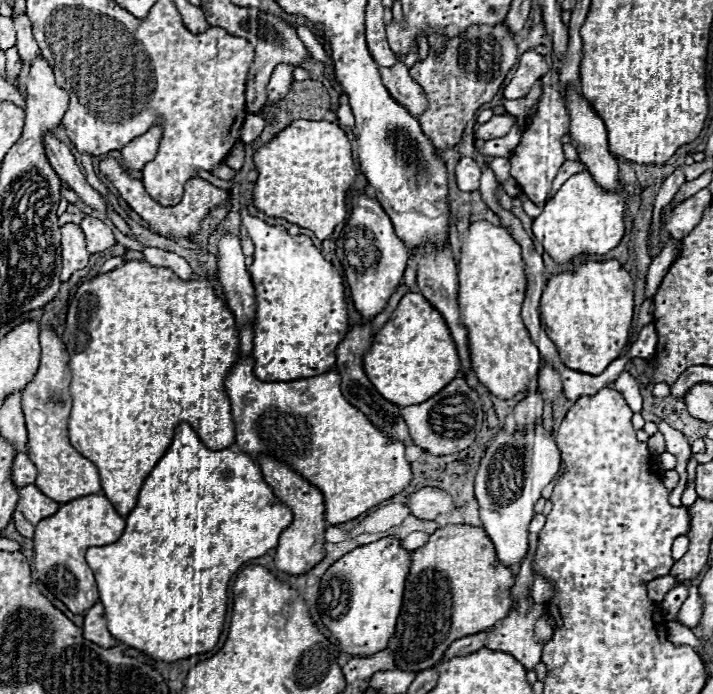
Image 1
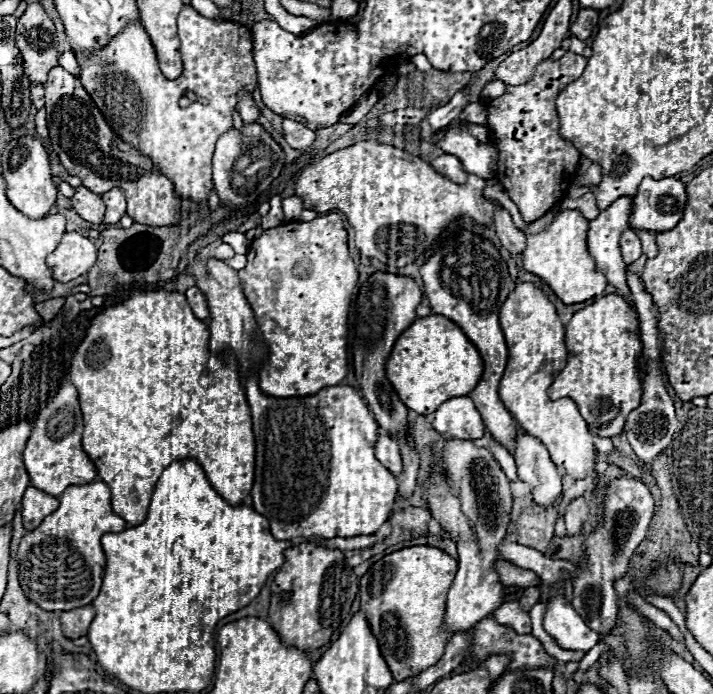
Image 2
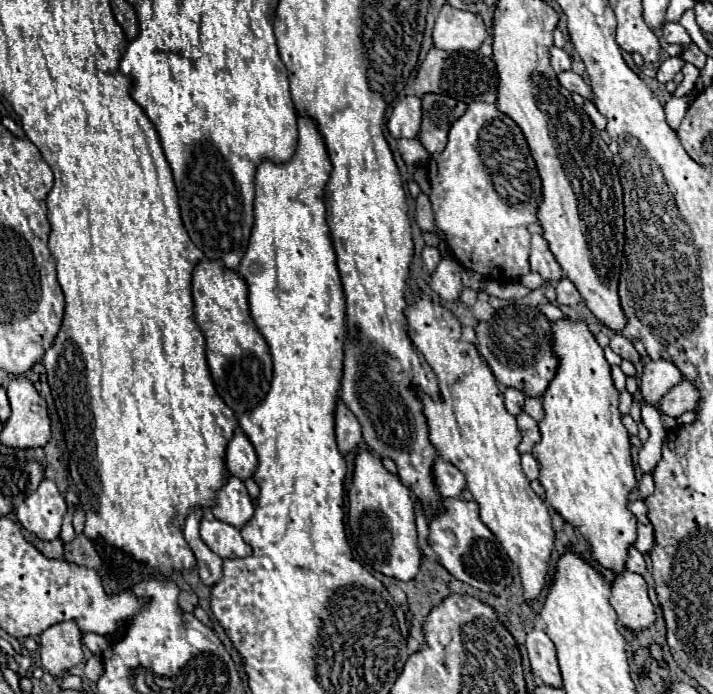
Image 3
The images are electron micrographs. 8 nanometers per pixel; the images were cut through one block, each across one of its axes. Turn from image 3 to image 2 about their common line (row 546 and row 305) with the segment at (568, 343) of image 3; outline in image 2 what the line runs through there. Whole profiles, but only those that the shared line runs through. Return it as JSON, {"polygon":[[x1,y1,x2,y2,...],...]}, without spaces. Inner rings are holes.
{"polygon":[[608,294,594,304,578,310,566,326,568,364,554,378,548,388,552,400,572,398,586,418,592,434,600,438,614,438,624,430,626,416,640,406,642,384,638,374,638,358,642,342,638,336,638,318,630,304,618,296]]}

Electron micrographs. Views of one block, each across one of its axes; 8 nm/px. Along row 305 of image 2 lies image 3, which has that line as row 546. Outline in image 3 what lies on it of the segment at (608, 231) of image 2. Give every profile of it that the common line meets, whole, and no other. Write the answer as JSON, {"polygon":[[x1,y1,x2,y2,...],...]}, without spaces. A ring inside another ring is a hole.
{"polygon":[[630,546,630,548,628,548,626,570,628,570,628,572,636,572,636,574,644,574,644,572,646,572,646,562,644,562,644,556,642,556,642,554,640,554,634,546]]}

